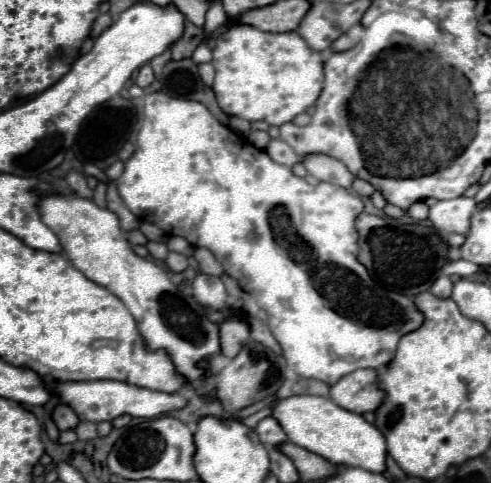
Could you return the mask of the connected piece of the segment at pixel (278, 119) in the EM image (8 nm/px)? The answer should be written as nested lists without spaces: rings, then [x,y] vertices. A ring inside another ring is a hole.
[[[233,24],[217,36],[211,64],[215,66],[211,88],[221,110],[249,122],[265,120],[271,126],[291,122],[315,104],[323,88],[321,52],[311,50],[297,32],[269,34],[247,24]]]

